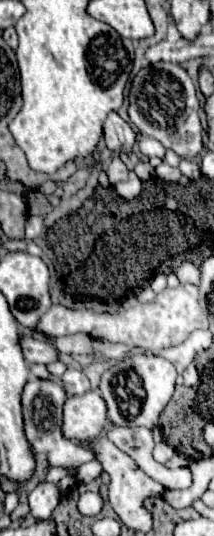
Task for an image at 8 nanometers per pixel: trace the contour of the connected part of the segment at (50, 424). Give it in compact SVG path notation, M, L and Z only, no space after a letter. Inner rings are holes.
M28 380L24 392L22 392L22 416L24 416L24 434L32 446L34 452L40 452L46 456L50 466L56 468L72 468L78 470L84 462L90 462L94 454L88 450L82 450L78 446L78 440L66 440L62 434L62 406L66 400L64 388L54 380Z

